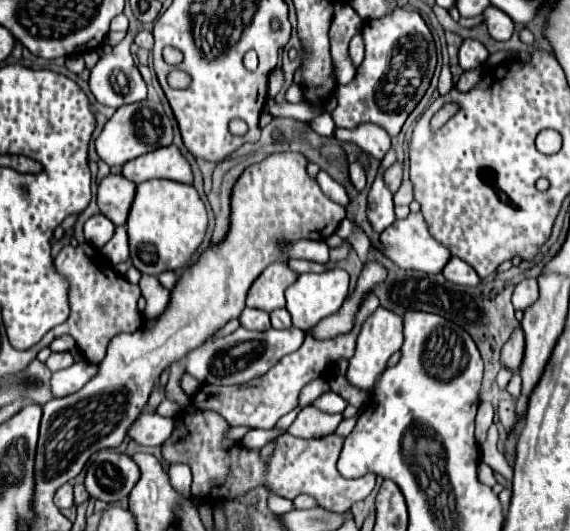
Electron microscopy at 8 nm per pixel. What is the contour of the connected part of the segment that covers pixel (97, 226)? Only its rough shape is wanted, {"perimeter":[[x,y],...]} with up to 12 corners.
{"perimeter":[[104,215],[84,223],[92,247],[102,249],[114,235],[114,223]]}

